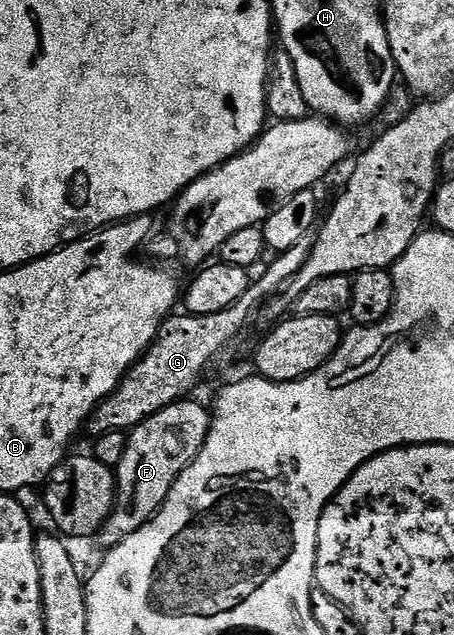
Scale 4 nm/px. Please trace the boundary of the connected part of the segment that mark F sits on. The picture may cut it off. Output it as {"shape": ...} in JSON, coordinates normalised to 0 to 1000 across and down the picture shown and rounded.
{"shape":[[[403,630],[344,649],[284,679],[278,710],[256,737],[256,789],[251,802],[220,836],[227,861],[264,857],[348,808],[374,770],[427,721],[445,710],[463,679],[465,647],[436,633]]]}

